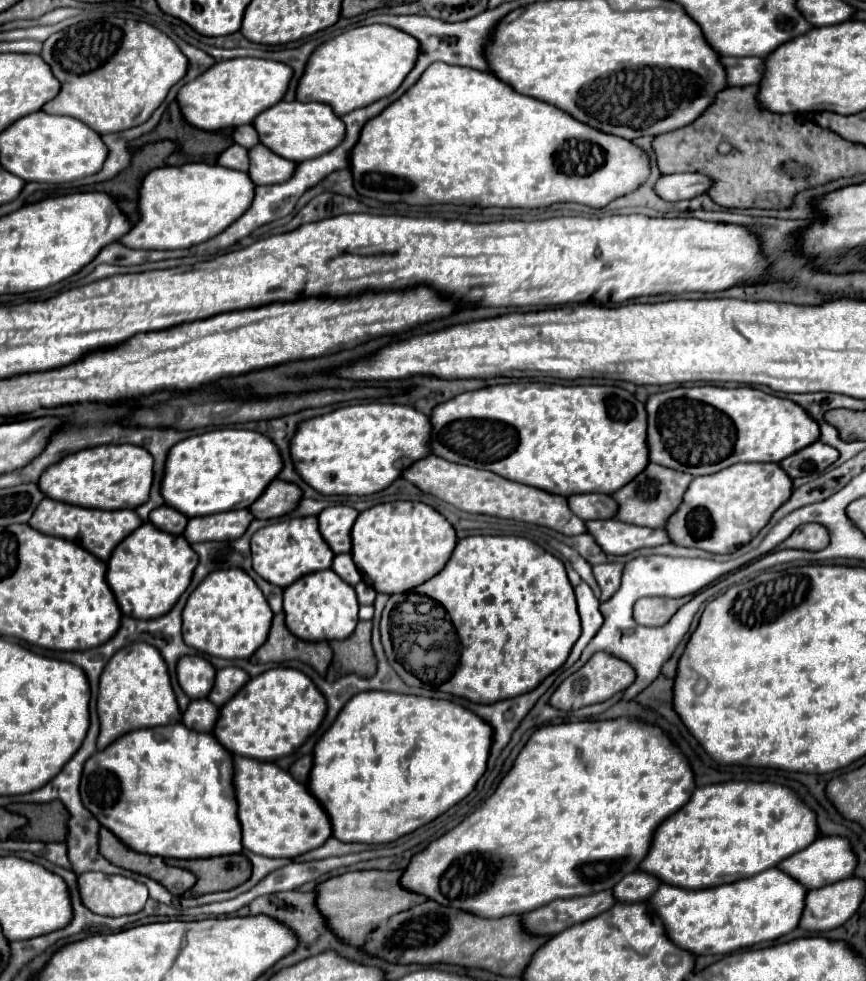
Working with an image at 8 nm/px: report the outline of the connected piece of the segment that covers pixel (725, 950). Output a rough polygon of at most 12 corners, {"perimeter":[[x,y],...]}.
{"perimeter":[[779,868],[731,884],[661,884],[673,944],[731,954],[797,928],[807,890]]}

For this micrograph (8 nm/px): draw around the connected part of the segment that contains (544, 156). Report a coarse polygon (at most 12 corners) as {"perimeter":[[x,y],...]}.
{"perimeter":[[435,62],[349,168],[387,204],[603,208],[649,158]]}

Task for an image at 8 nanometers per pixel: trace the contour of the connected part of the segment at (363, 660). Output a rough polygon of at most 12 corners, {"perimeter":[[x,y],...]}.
{"perimeter":[[361,620],[347,640],[329,642],[333,682],[347,674],[371,678],[377,660],[371,622]]}

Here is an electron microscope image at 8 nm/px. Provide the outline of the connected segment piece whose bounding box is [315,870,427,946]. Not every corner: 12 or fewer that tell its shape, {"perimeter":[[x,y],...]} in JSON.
{"perimeter":[[401,870],[317,884],[315,906],[341,942],[361,946],[383,920],[427,900]]}

